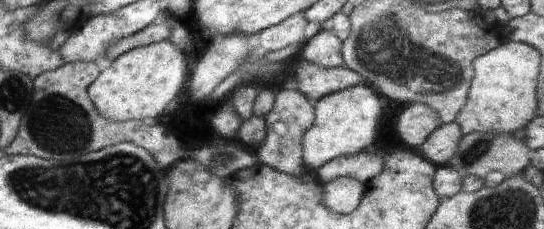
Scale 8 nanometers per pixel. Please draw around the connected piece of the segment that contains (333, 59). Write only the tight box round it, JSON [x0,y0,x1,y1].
[299,26,344,68]

